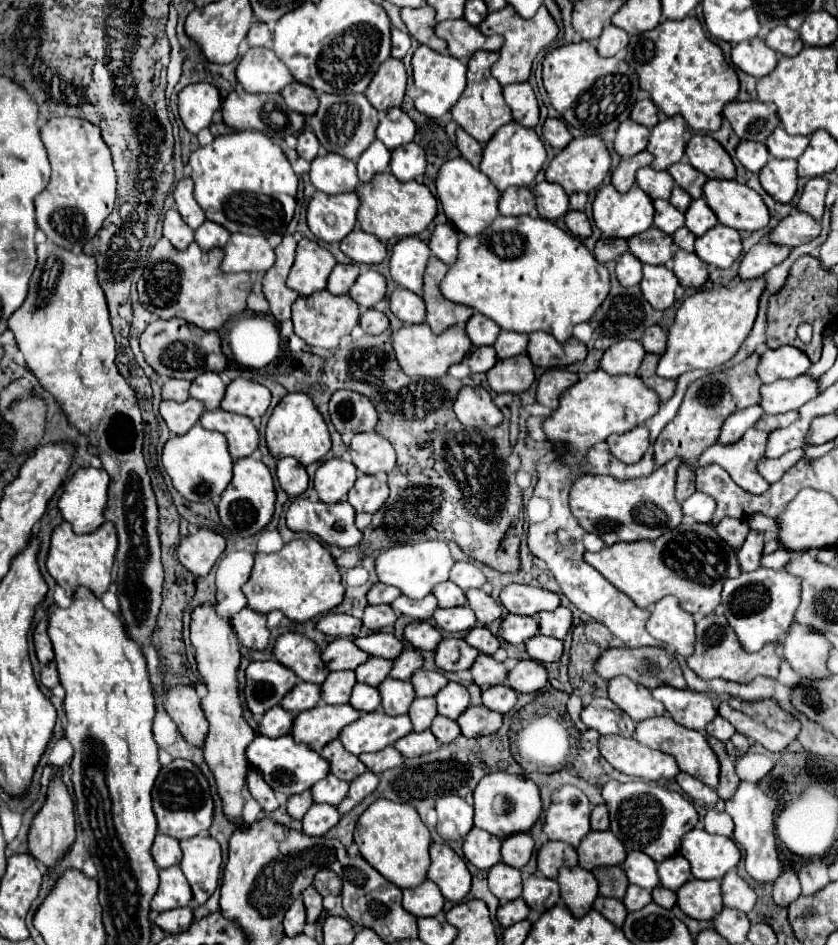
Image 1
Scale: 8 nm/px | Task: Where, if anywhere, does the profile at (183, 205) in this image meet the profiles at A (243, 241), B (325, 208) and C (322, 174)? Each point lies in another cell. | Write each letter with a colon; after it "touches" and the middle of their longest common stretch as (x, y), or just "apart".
A: apart
B: apart
C: apart

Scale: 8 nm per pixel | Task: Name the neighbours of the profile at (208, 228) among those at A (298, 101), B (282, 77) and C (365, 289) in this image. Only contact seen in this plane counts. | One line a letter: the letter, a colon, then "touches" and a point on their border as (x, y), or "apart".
A: apart
B: apart
C: apart

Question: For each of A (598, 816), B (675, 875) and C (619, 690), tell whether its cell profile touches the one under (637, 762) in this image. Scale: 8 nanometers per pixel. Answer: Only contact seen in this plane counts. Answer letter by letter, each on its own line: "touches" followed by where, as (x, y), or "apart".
A: apart
B: apart
C: apart

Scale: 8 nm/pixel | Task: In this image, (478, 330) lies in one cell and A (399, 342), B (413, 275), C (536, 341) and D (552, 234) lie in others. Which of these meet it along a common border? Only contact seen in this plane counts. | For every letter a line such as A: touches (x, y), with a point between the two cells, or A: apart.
A: touches (468, 336)
B: apart
C: apart
D: touches (489, 318)

